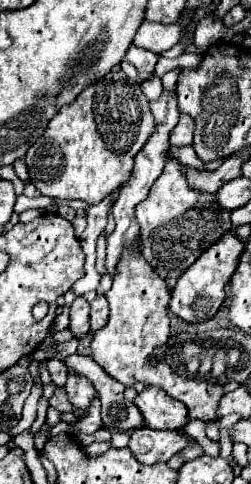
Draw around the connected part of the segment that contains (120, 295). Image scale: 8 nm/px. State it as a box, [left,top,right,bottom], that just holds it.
[92,246,224,420]

